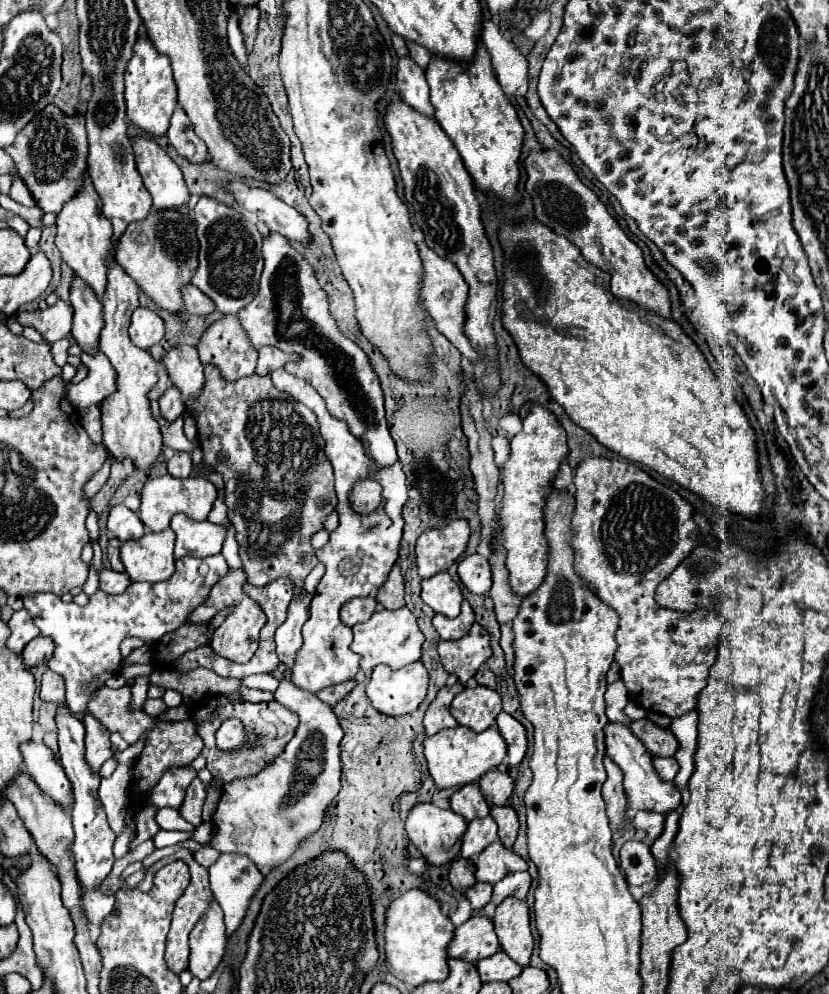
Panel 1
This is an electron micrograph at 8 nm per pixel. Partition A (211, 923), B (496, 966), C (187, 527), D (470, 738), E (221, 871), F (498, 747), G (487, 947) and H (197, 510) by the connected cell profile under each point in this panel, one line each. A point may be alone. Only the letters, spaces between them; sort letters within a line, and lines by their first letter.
A
B
C
D F
E
G
H

